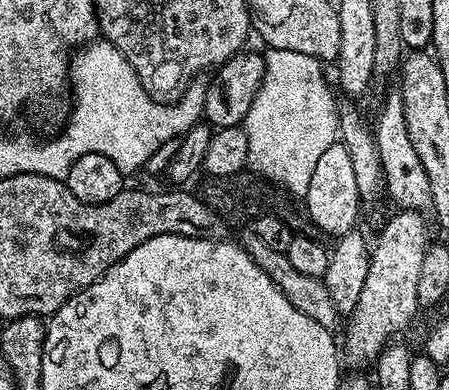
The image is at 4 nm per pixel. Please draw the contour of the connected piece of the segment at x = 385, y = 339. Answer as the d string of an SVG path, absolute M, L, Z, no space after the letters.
M413 210L395 211L395 216L382 228L378 236L378 245L370 248L370 265L368 278L364 282L364 290L360 290L360 298L356 306L348 314L350 320L346 324L346 348L344 344L344 360L351 364L351 369L362 370L362 367L373 365L388 345L395 339L397 332L402 332L420 312L416 298L416 286L420 279L420 266L424 266L424 258L428 247L426 232L422 229L423 215Z

